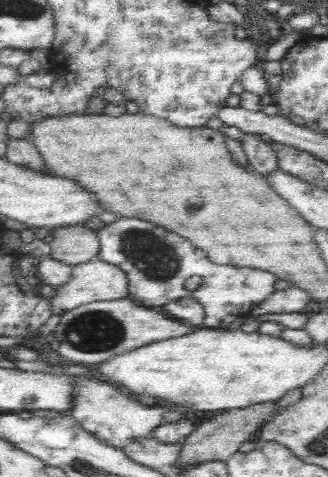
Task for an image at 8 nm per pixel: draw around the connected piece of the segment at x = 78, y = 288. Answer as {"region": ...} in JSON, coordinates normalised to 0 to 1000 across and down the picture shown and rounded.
{"region":[[[296,539],[277,547],[216,558],[216,577],[210,577],[204,593],[192,593],[186,602],[168,602],[162,621],[149,623],[143,633],[152,639],[155,656],[183,662],[189,656],[226,650],[262,635],[360,629],[375,627],[375,623],[390,623],[381,570]]]}

